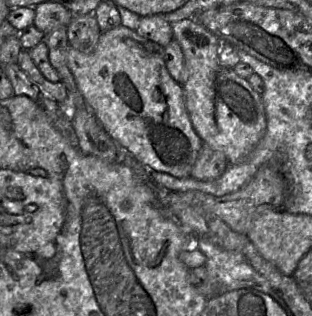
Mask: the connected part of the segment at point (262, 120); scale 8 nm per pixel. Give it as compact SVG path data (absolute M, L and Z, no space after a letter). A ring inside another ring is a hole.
M195 17L171 24L174 39L180 44L184 55L182 86L186 109L193 128L204 144L223 153L229 164L237 164L246 160L266 132L267 118L261 94L252 88L247 79L240 77L233 68L227 67L221 62L219 51L222 42Z

